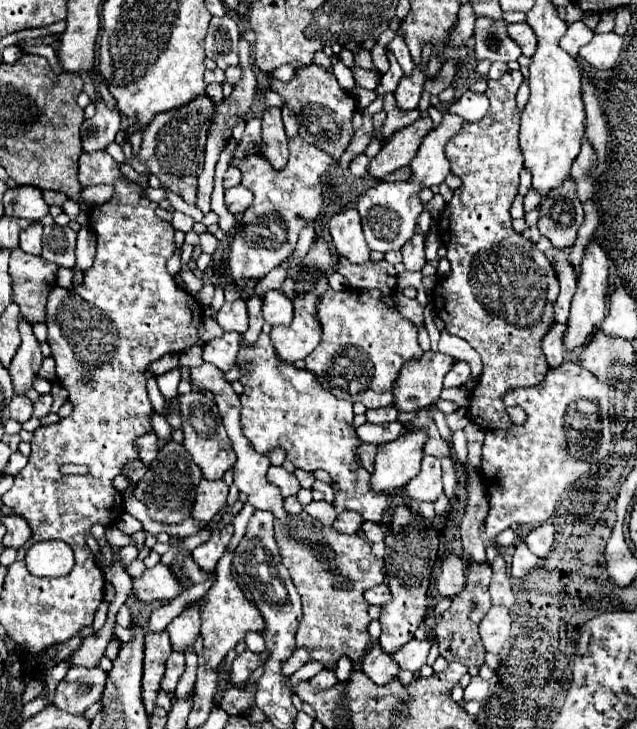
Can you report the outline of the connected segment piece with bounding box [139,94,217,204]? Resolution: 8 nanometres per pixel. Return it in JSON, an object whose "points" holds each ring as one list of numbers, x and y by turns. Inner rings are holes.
{"points":[[201,94,199,98,187,102,187,106,181,106,179,110,157,114,151,120,151,126,143,130,143,142,139,152,141,162,145,162,149,172,161,180,163,188,175,192,187,204,195,204,197,198,197,178,203,172,207,128,211,126,211,116,215,116,215,108,217,102,211,96]]}

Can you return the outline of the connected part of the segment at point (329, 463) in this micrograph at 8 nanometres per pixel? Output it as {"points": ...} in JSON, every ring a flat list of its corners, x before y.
{"points":[[261,334,259,342,247,350,243,346,243,336,241,336,241,348,235,358,235,366,241,370,241,386,243,394,241,398,241,424,243,424,243,434,249,438,253,448,261,454,269,454,275,448,283,448,287,452,287,460,293,462,295,468,301,470,327,470,329,476,333,478,337,486,335,494,335,510,353,510,363,516,363,520,371,522,381,522,381,516,389,504,389,494,391,492,373,492,369,486,369,472,361,468,361,464,355,460,355,448,361,444,355,428,353,428,353,404,345,400,337,400,331,394,327,394,321,386,315,374,309,370,299,370,294,364,279,362,273,350,273,344,269,340,269,334]]}

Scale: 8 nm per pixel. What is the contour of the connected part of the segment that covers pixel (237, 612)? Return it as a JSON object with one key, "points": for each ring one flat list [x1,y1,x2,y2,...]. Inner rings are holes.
{"points":[[223,556,217,562,215,568,215,584,209,588,209,592,201,598,203,604,199,606,201,610,201,638,203,638,203,660,205,660,205,670,217,670,223,658,227,656,229,650,235,648,239,640,245,638,247,632,257,630,261,632,265,628,261,612,245,598,241,588,237,586,233,574,231,574,231,558]]}

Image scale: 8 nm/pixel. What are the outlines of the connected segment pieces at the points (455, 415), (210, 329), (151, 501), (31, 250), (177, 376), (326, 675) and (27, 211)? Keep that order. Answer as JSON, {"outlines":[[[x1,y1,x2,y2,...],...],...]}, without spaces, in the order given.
{"outlines":[[[458,409,455,412,446,415,446,421,447,425,450,425,450,430,454,432,463,429,470,422,470,416,467,410,465,415,464,409]],[[205,316,203,322,199,324,199,338,201,338,203,342,209,342,209,340,219,338,219,336,223,336,223,328,217,326,215,318,207,318,207,316]],[[169,442,159,450,159,454,153,460,153,464,149,466,147,474,137,482,135,498,145,502,149,516,153,520,163,522,163,524,179,524,179,522,191,518,195,490,197,490,201,478,203,478,203,474,199,474,199,466,195,466,195,462,191,462,191,454,187,454,187,450,181,444]],[[35,222,33,226,25,228,21,232,21,244,19,244,19,248,23,252,27,252,27,254,33,254,33,256,41,254,41,230,43,230,41,222]],[[181,366,175,368,175,370,169,370,169,372,161,374,161,376,157,376,157,384,159,384,159,390,165,396,165,400,175,398,179,382,181,382]],[[321,670,319,674,315,674,311,680,309,680,309,684,313,686,313,688,329,688,329,686,333,686,337,682,337,676,335,676,335,672,333,670]],[[17,186,3,196,5,214,27,220,41,220,49,214,49,206,43,200,43,192,35,186]]]}

